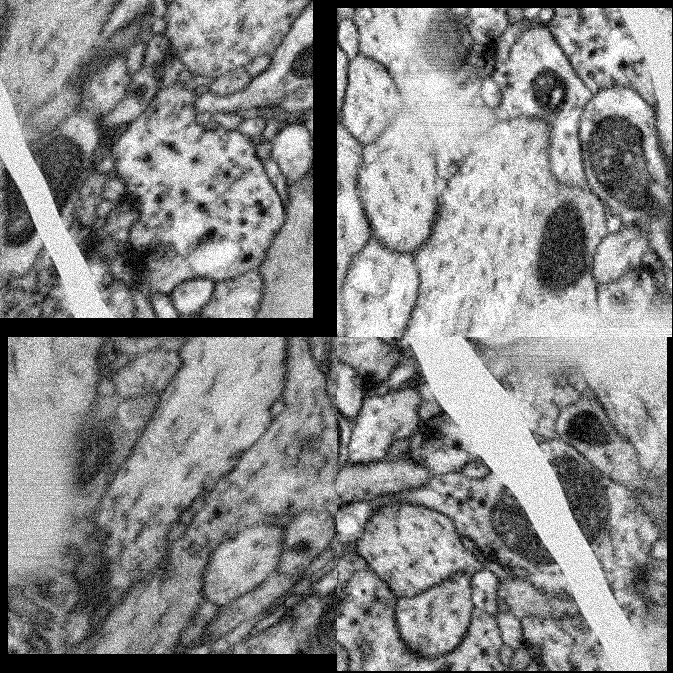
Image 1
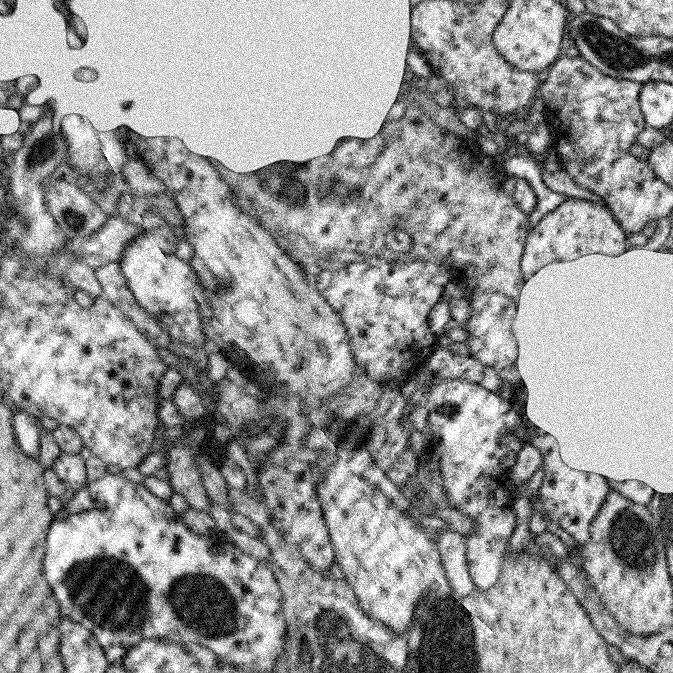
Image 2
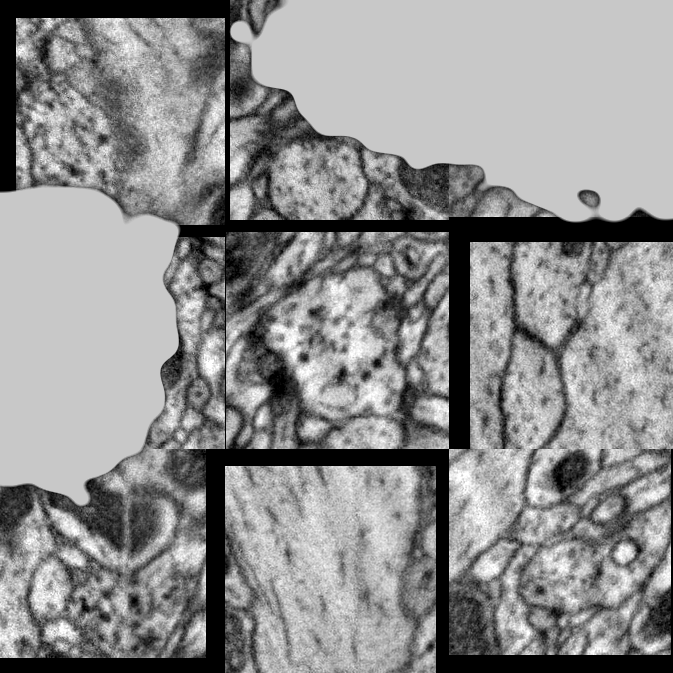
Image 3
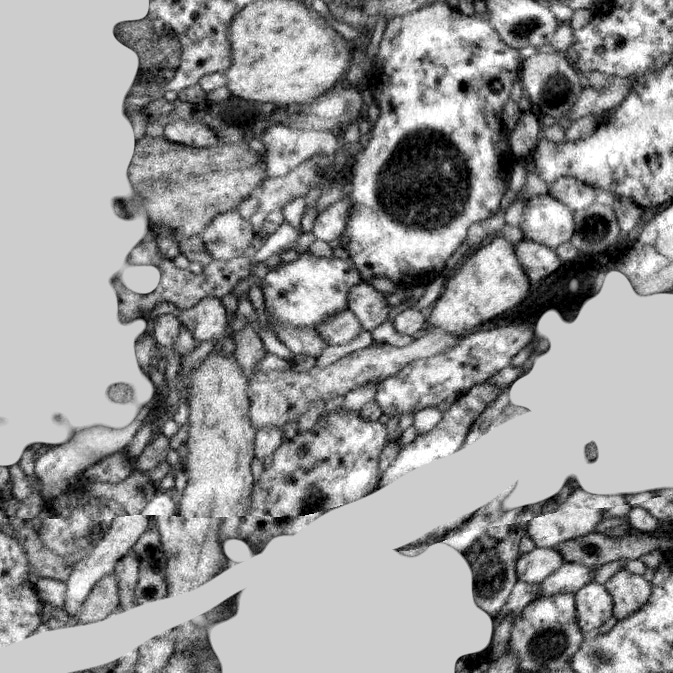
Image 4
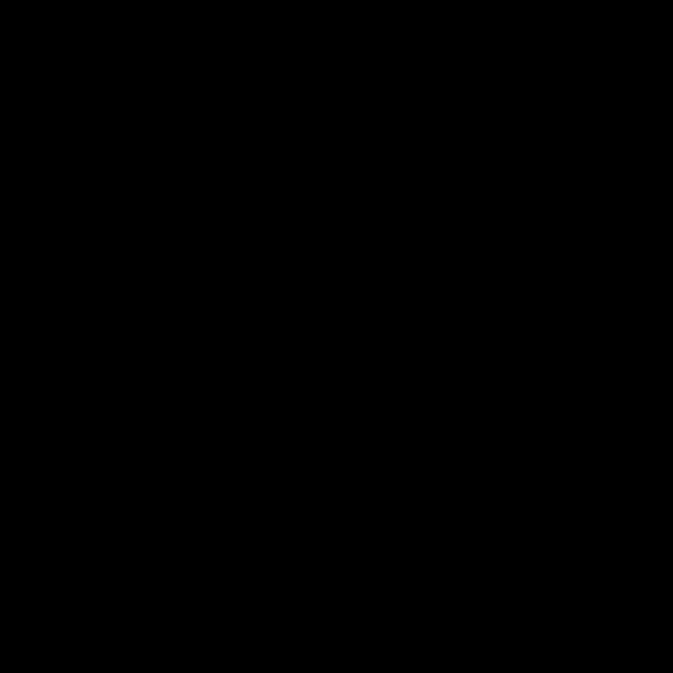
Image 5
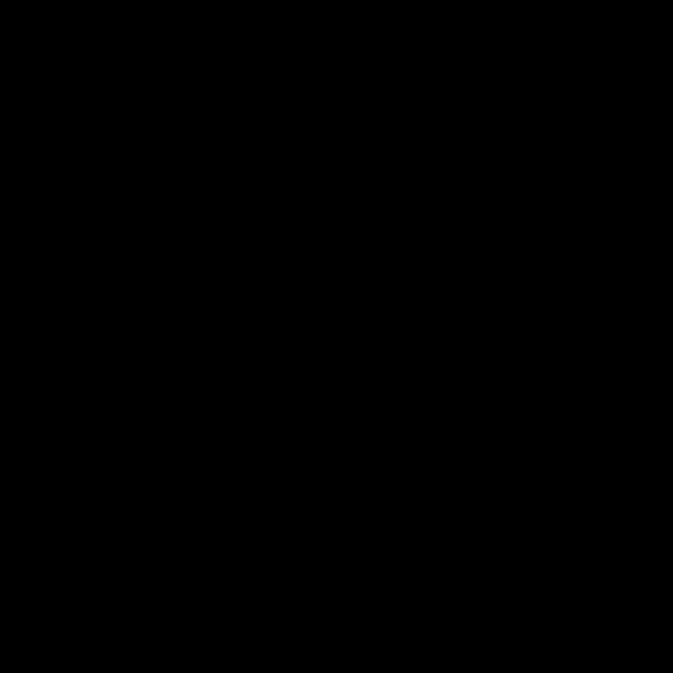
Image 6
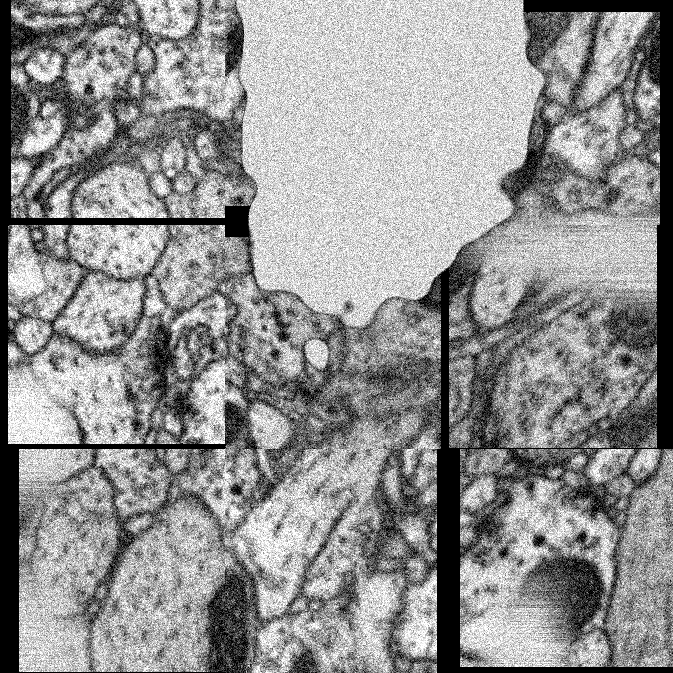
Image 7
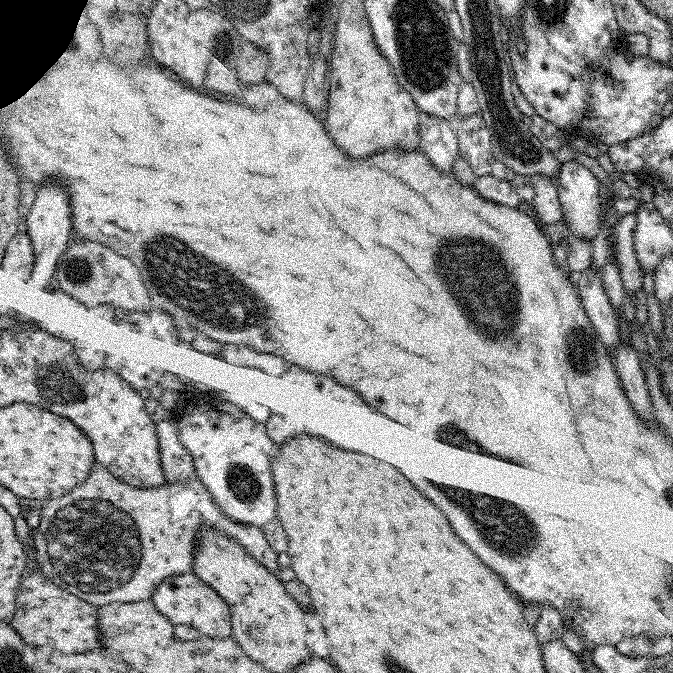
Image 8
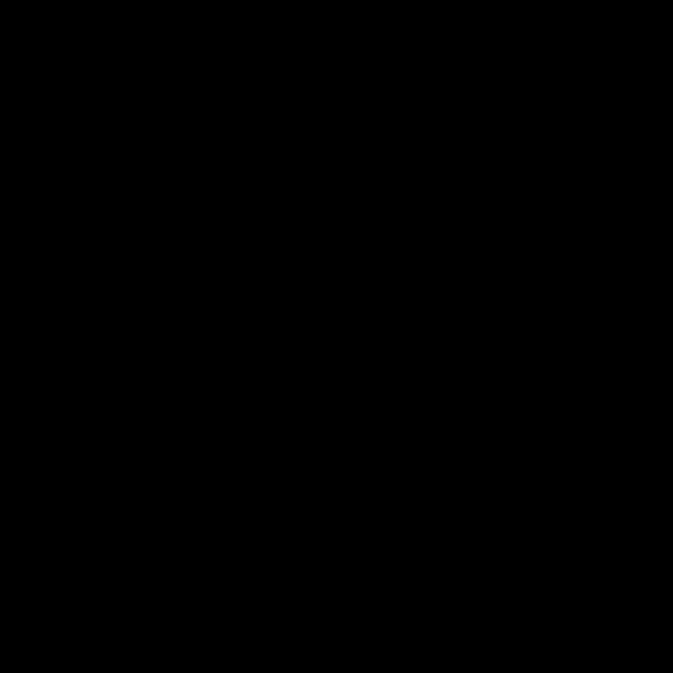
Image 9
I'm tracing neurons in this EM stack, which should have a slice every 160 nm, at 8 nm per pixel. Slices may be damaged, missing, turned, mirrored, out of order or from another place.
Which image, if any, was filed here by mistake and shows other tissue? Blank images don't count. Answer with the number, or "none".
4

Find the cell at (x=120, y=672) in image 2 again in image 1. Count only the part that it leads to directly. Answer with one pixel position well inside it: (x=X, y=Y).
(x=192, y=295)

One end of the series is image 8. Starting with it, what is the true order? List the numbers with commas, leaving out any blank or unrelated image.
8, 3, 1, 7, 2

